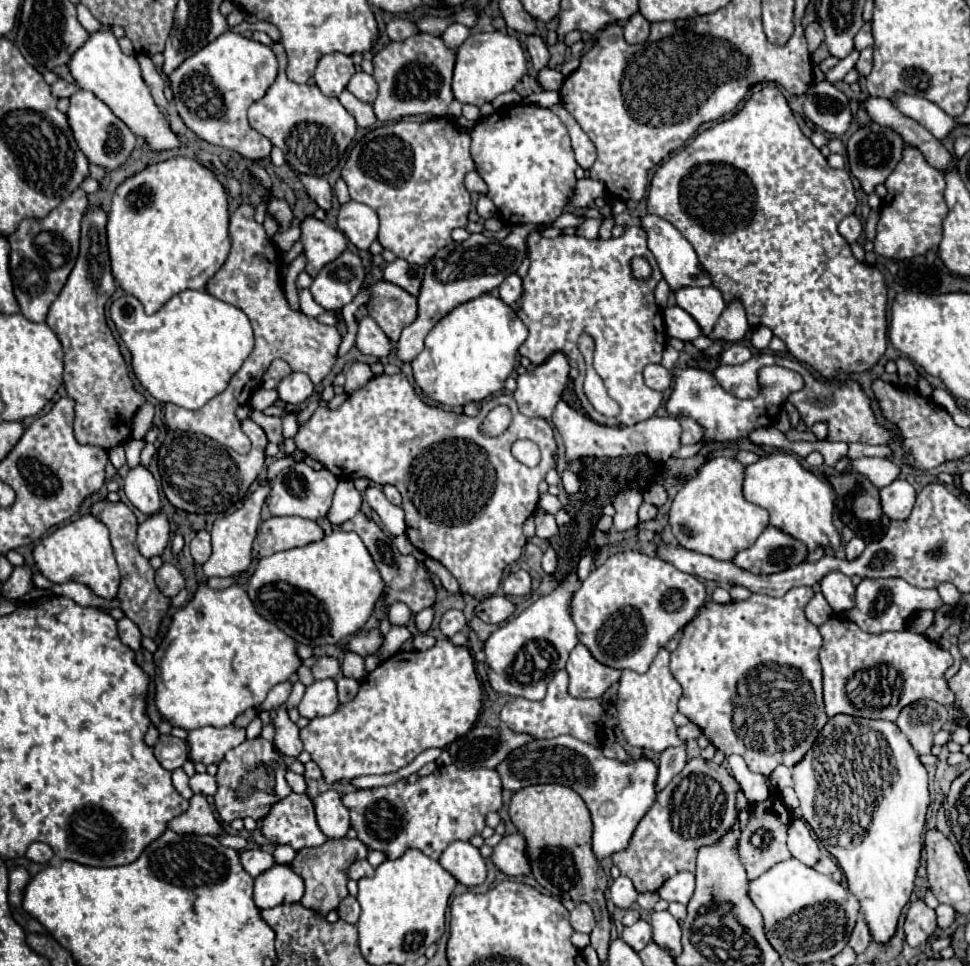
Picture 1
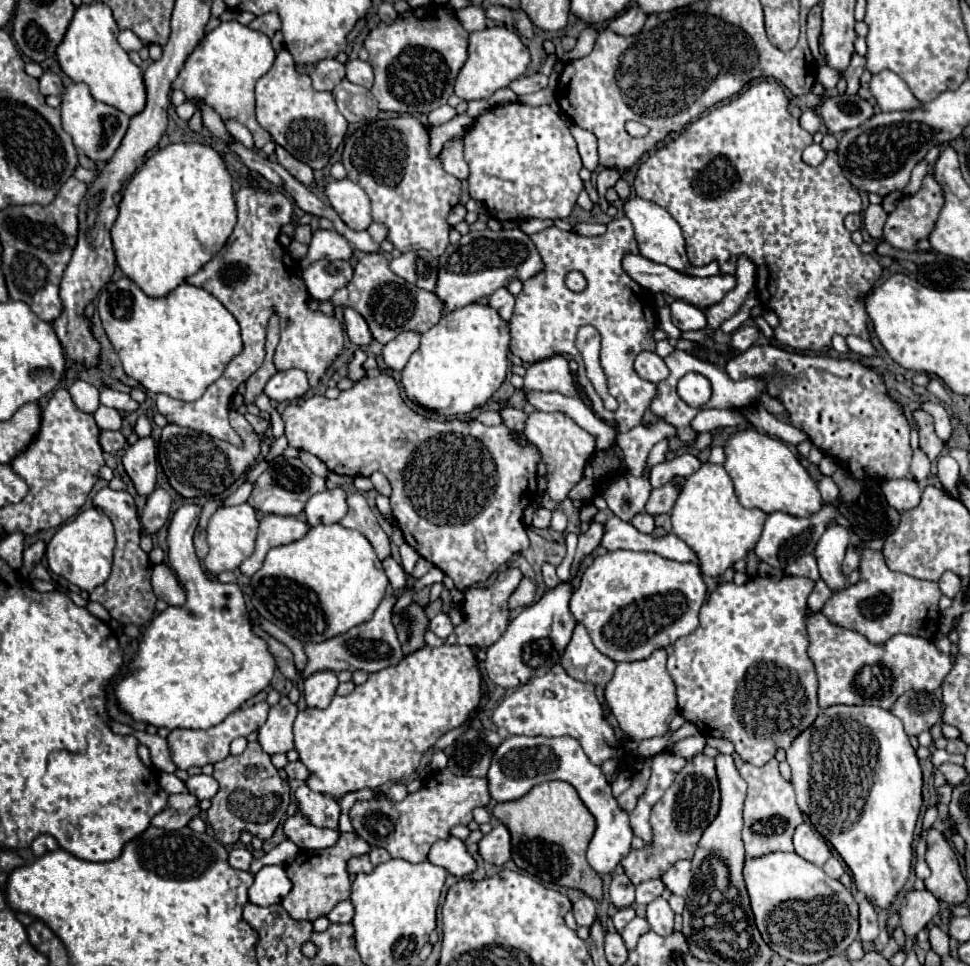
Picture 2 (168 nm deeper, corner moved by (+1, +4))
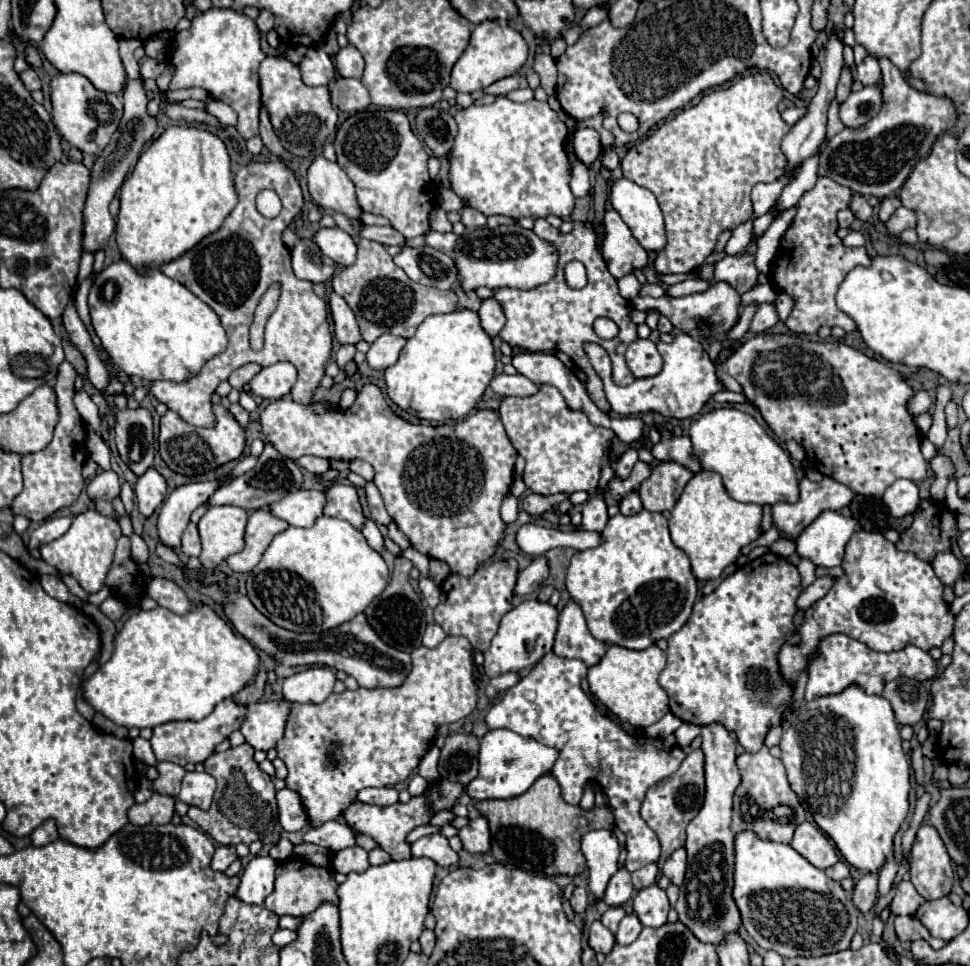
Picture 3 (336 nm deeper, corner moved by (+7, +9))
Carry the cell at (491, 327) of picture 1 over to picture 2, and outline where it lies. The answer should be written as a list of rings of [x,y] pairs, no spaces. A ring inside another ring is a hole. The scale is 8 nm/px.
[[[470,303],[446,313],[422,335],[418,351],[402,369],[402,385],[410,401],[442,415],[466,415],[482,407],[502,385],[508,371],[510,325],[500,313],[482,303]]]

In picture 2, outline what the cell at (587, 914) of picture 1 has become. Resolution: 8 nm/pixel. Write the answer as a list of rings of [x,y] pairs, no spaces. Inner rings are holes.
[[[582,895],[576,903],[574,903],[574,919],[580,927],[590,927],[596,919],[596,903],[588,897]]]

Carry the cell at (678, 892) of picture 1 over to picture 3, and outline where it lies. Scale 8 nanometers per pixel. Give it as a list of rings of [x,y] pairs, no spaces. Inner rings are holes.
[[[678,848],[674,850],[668,860],[664,862],[664,876],[670,878],[672,884],[682,884],[684,882],[684,876],[686,876],[686,850],[684,848]]]

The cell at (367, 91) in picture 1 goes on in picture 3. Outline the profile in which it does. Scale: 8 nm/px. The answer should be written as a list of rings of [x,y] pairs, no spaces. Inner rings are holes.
[[[348,44],[336,54],[336,68],[342,78],[362,78],[364,58],[352,44]]]

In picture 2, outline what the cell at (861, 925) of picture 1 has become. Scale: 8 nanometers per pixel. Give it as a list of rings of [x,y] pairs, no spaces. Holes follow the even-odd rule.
[[[870,901],[860,903],[860,941],[874,941],[878,937],[878,921],[876,921],[876,909],[870,905]]]

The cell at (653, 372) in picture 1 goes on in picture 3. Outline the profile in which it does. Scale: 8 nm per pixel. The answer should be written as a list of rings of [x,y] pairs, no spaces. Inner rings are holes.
[[[638,338],[626,350],[626,364],[636,378],[650,378],[660,372],[662,356],[656,350],[654,342]]]

